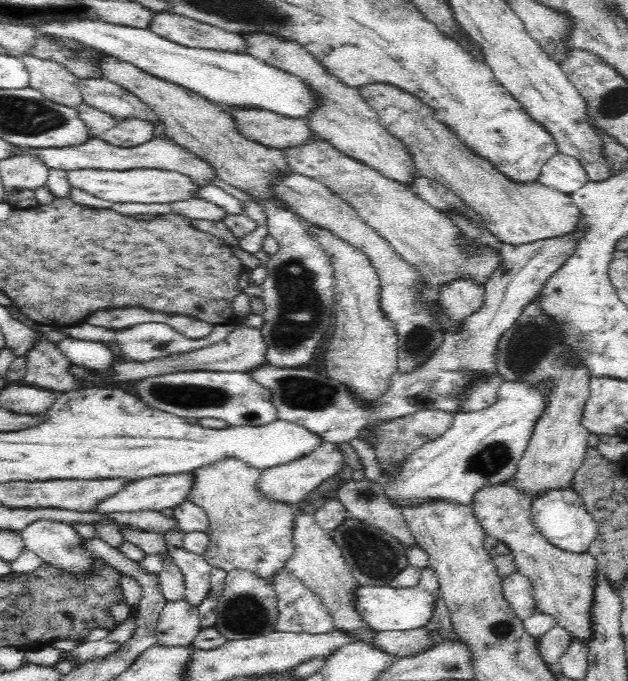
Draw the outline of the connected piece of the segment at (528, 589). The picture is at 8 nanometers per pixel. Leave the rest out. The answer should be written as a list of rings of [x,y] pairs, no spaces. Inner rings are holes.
[[[520,571],[501,578],[502,596],[509,602],[520,620],[532,616],[537,611],[532,592],[532,583]]]

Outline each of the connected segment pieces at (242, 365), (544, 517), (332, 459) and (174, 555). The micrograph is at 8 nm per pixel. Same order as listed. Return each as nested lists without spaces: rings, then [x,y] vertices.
[[[237,326],[234,331],[228,334],[225,340],[200,348],[200,350],[192,350],[192,352],[180,352],[180,354],[172,354],[164,358],[154,358],[148,361],[132,361],[129,359],[114,360],[111,368],[111,377],[107,378],[107,382],[122,382],[146,378],[149,376],[167,375],[171,372],[209,370],[214,372],[249,372],[266,362],[266,352],[268,347],[264,343],[264,337],[261,330],[256,327]]]
[[[552,488],[548,492],[542,492],[532,500],[531,513],[533,523],[550,543],[565,551],[573,553],[587,552],[592,541],[595,540],[598,525],[588,513],[588,509],[582,503],[576,490],[568,488]]]
[[[323,440],[311,453],[301,456],[298,460],[293,460],[288,464],[279,464],[275,467],[263,468],[257,482],[258,491],[268,500],[296,506],[324,480],[334,476],[338,470],[342,470],[346,465],[344,459],[344,454],[336,444]]]
[[[167,546],[171,561],[185,575],[185,599],[199,607],[201,600],[211,590],[211,570],[213,566],[204,560],[203,555],[189,553],[184,547]]]

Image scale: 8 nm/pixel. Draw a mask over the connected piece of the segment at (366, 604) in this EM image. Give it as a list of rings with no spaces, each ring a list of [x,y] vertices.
[[[429,566],[422,570],[419,583],[411,587],[396,588],[392,585],[362,586],[358,584],[355,594],[356,612],[374,631],[412,630],[426,626],[435,611],[435,600],[440,596],[440,583],[434,569]]]

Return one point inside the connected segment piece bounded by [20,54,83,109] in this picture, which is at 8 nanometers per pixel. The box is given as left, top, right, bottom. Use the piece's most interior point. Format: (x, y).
(52, 79)

